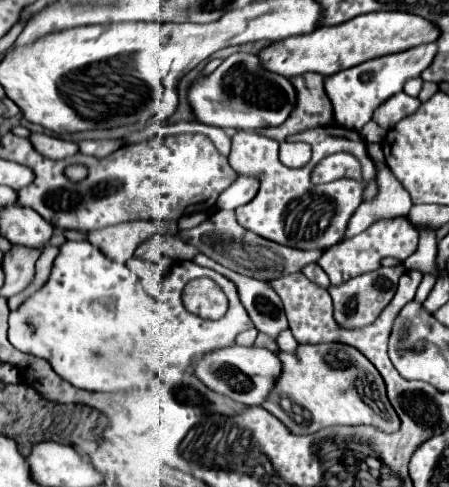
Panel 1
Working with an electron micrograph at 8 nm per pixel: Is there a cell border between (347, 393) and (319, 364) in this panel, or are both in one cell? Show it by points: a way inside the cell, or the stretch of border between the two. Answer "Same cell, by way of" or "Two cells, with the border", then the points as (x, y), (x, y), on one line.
Same cell, by way of (348, 395), (324, 394)

